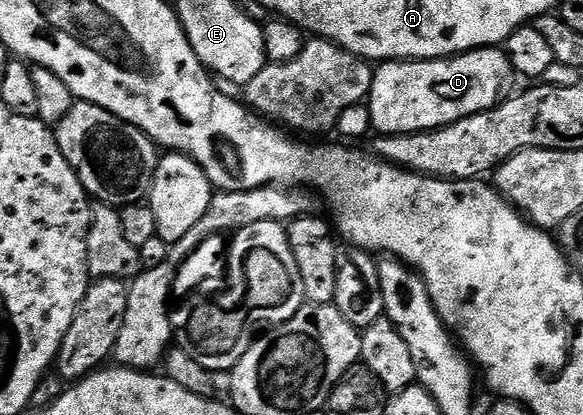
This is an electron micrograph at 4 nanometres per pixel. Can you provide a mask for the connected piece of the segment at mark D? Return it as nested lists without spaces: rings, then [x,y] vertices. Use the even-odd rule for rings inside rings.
[[[499,48],[470,50],[468,54],[428,62],[378,63],[371,76],[369,95],[372,127],[379,130],[380,135],[439,130],[499,105],[510,78],[513,78],[511,65],[506,53]]]

